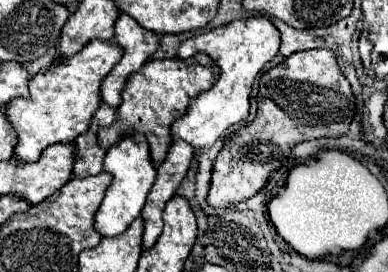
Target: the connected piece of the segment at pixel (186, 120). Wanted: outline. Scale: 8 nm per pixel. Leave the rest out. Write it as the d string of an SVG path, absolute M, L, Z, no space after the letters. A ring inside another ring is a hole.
M248 17L248 19L236 19L228 25L216 27L208 33L196 35L188 41L184 41L178 49L178 57L186 59L196 53L206 53L214 59L214 63L222 69L220 79L212 85L210 91L200 93L192 105L188 105L188 111L174 121L172 125L172 137L188 141L194 149L204 149L214 145L218 137L224 137L224 133L234 125L248 117L248 99L252 91L252 83L260 69L272 61L280 47L280 33L270 23L268 17Z

